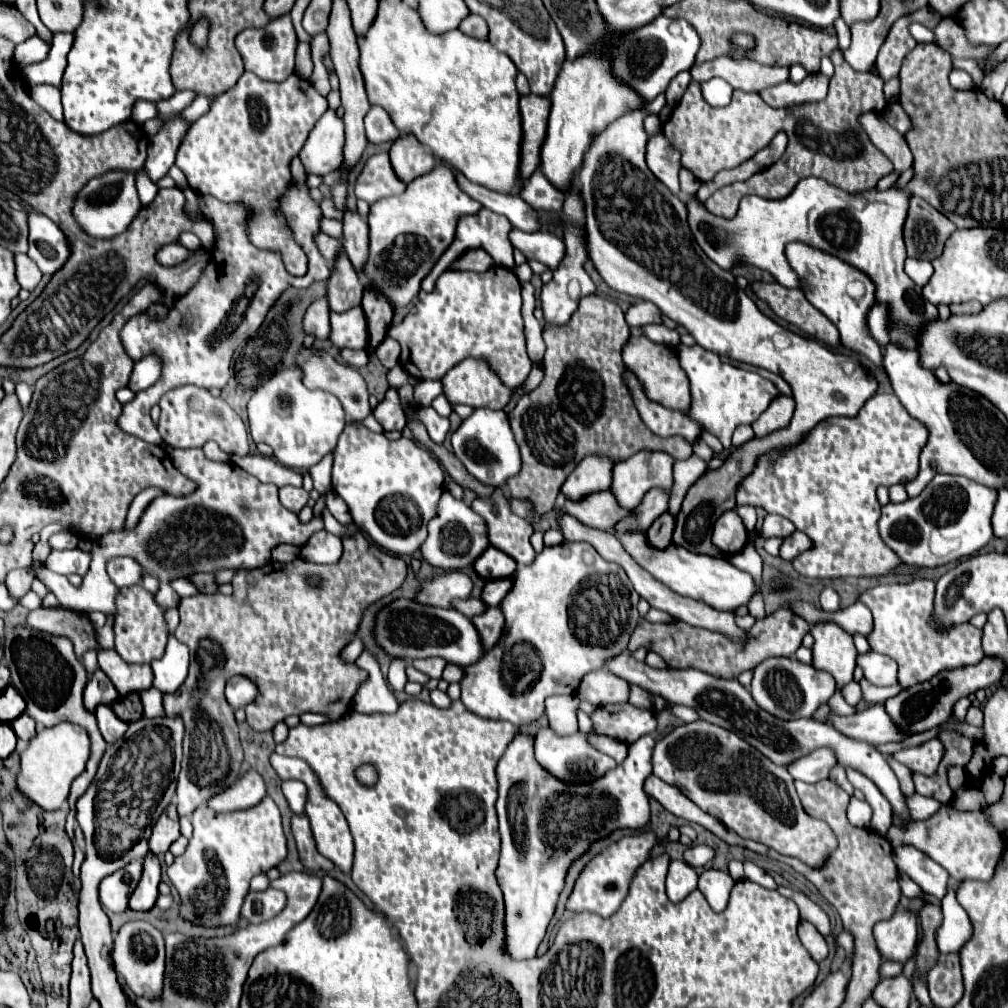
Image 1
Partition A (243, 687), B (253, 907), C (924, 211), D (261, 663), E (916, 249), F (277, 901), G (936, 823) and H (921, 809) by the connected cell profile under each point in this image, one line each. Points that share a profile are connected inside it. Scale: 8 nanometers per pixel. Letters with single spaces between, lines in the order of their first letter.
A
B F
C E
D
G
H

